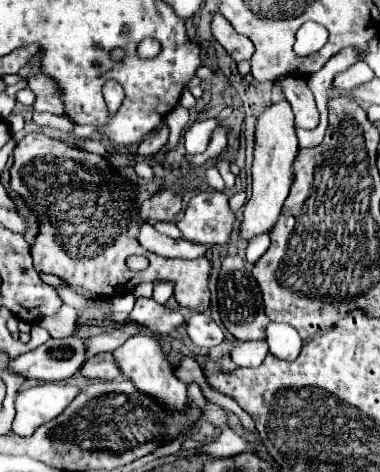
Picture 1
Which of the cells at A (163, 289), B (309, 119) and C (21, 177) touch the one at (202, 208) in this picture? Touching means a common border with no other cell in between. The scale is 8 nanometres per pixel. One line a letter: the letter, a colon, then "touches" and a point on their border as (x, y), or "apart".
A: apart
B: apart
C: touches (181, 211)

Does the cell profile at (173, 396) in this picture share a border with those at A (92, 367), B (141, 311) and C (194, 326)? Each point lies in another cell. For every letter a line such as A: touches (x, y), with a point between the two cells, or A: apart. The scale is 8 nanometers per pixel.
A: touches (117, 363)
B: touches (153, 333)
C: apart

